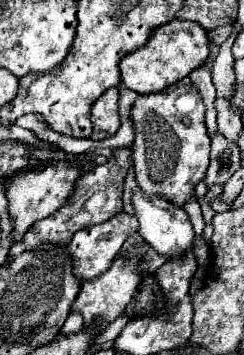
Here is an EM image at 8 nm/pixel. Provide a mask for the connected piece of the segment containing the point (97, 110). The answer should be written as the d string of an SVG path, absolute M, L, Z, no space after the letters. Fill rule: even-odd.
M110 87L94 105L92 105L92 125L94 131L90 139L102 141L112 137L120 129L120 115L118 115L118 99L120 89Z

